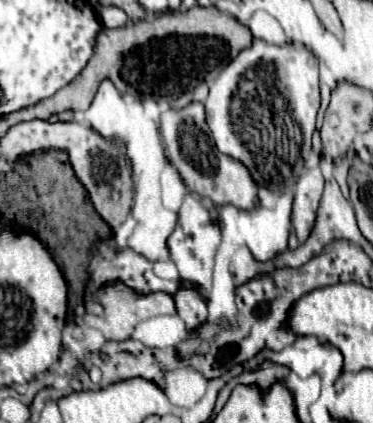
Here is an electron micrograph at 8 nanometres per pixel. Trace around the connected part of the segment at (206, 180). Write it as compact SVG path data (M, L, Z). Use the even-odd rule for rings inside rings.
M191 102L185 108L165 110L161 114L161 140L169 158L179 170L185 186L191 192L199 194L201 198L209 198L219 206L221 204L233 204L239 208L255 206L257 186L253 182L253 176L243 162L219 152L207 126L203 102Z

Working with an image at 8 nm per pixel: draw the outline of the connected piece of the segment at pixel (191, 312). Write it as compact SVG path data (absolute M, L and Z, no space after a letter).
M183 282L177 294L173 296L173 300L179 316L187 324L187 330L197 328L203 320L207 320L207 302L199 288Z

